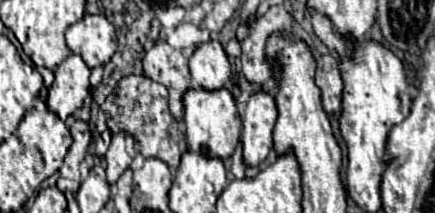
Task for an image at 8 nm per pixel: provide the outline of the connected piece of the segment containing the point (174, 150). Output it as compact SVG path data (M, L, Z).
M126 76L118 82L118 90L106 98L106 102L100 105L97 123L92 132L94 142L104 130L110 130L112 134L128 132L134 138L136 150L144 158L160 158L170 166L170 172L176 174L182 154L188 150L186 134L180 130L178 122L172 118L168 110L168 90L150 80L148 76Z

